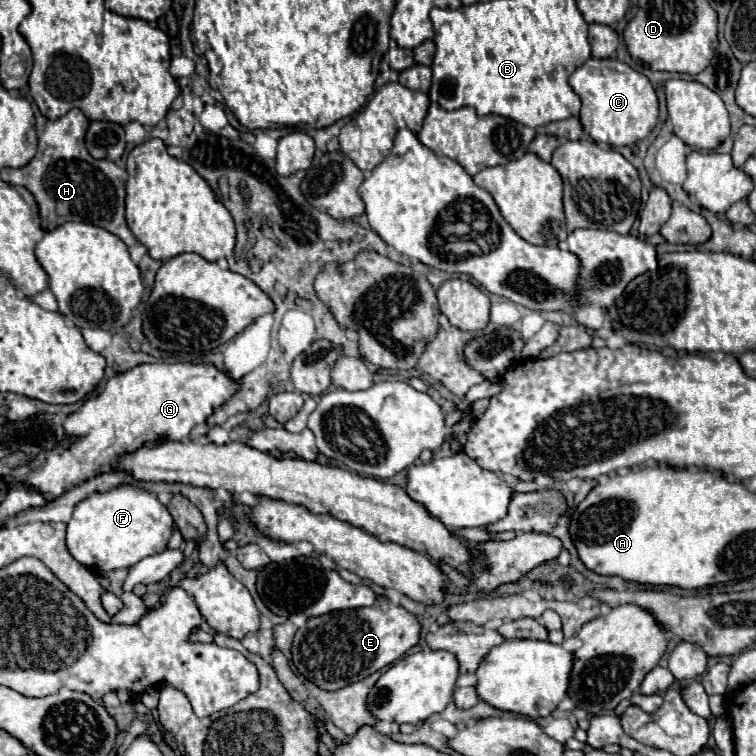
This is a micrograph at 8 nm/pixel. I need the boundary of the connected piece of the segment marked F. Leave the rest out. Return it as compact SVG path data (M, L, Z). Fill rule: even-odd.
M120 486L110 492L98 492L76 504L66 528L66 546L74 560L92 572L130 568L144 556L160 554L174 532L172 516L156 496L132 486Z

